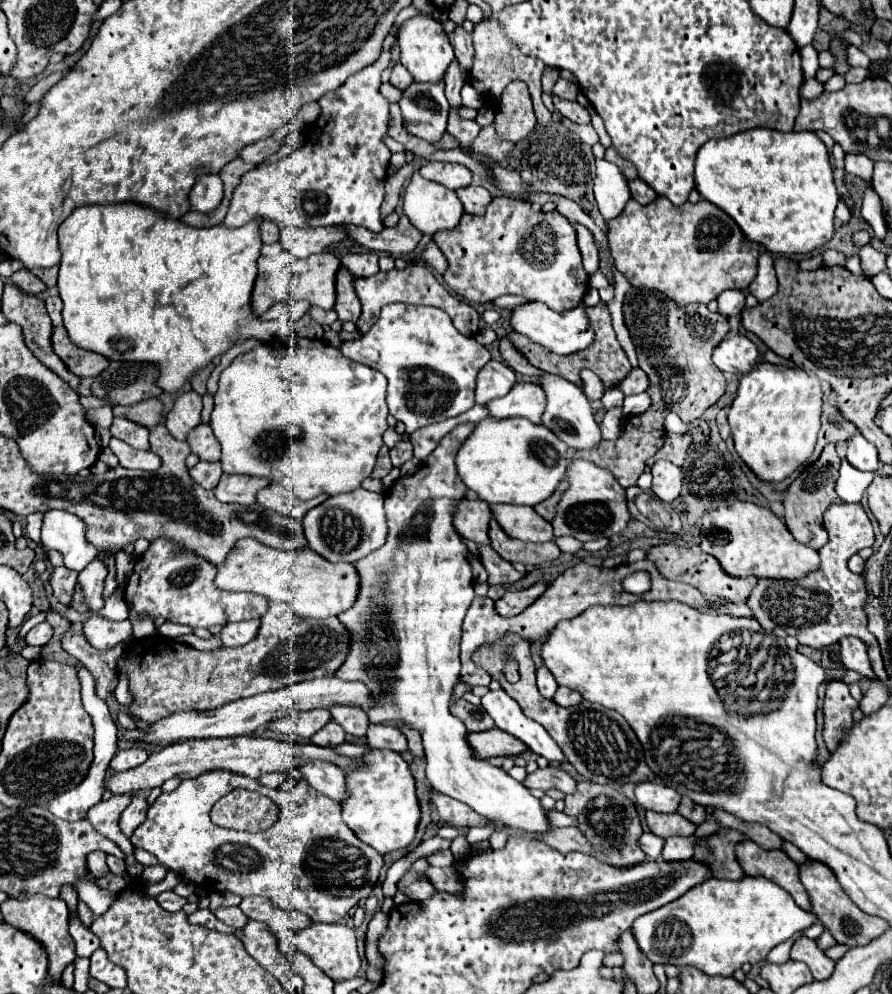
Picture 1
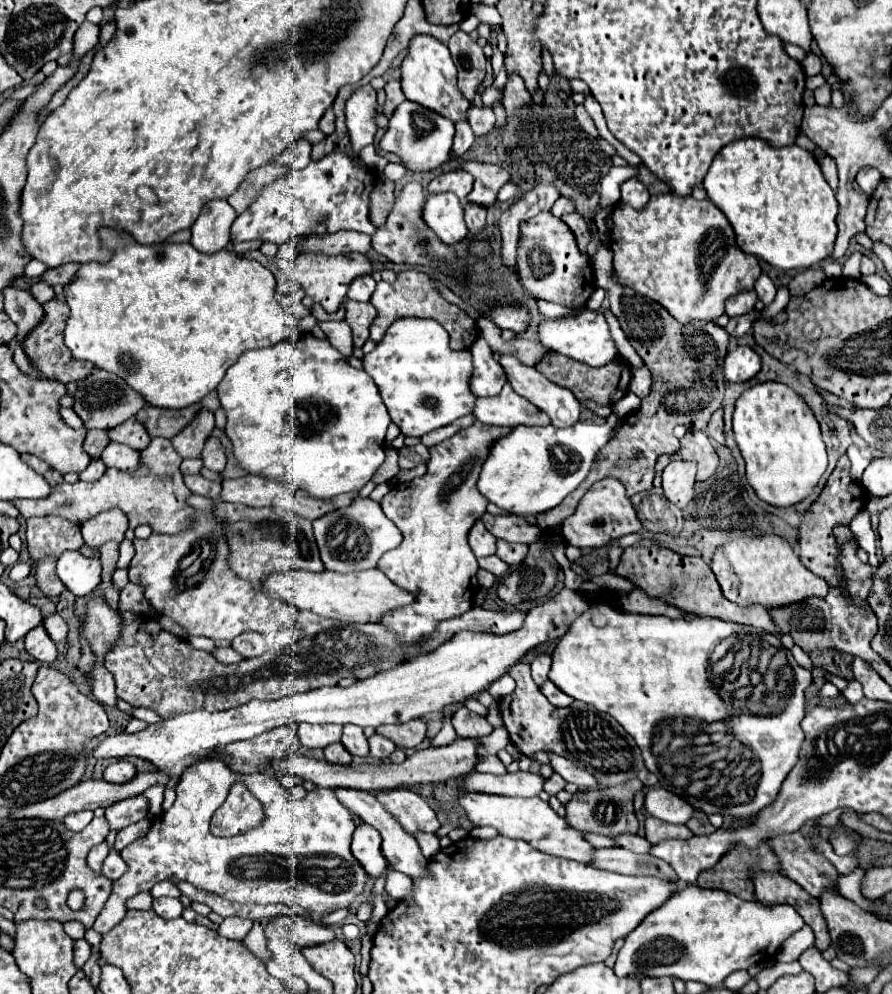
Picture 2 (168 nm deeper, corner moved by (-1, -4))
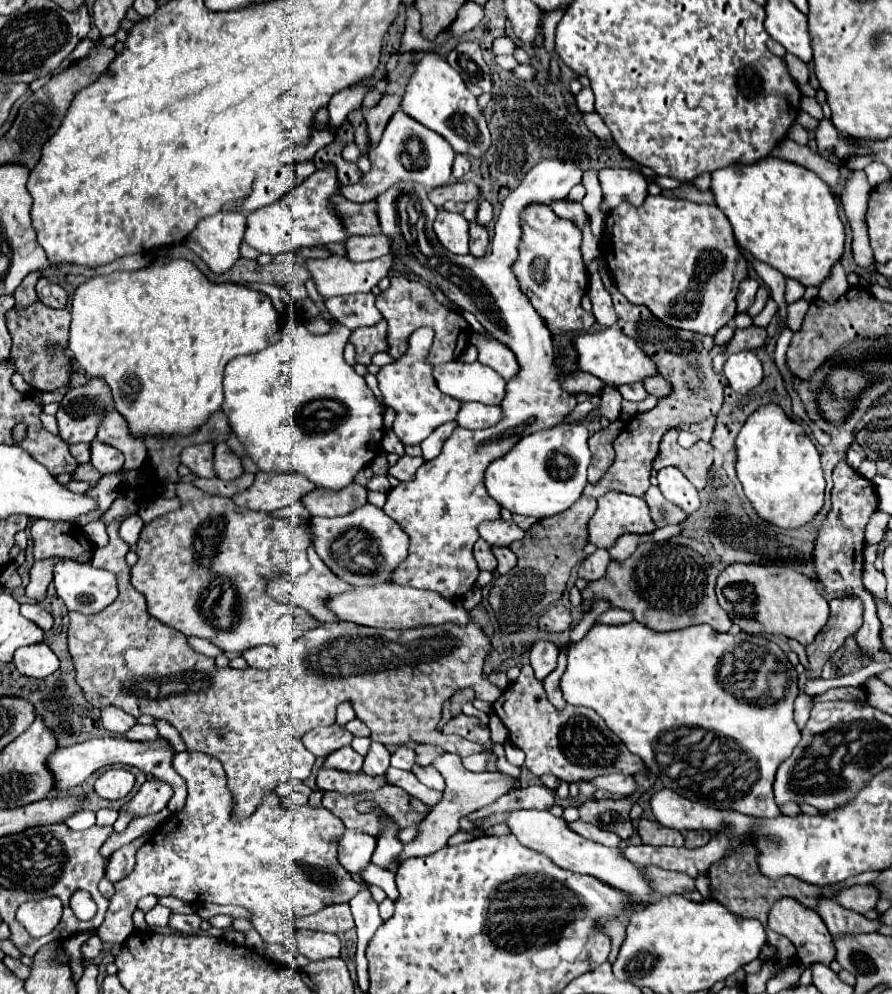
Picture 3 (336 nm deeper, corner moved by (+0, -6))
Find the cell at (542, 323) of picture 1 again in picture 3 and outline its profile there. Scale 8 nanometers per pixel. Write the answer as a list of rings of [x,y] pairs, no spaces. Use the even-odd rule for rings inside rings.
[[[618,327],[604,329],[600,333],[586,333],[574,339],[574,347],[578,351],[578,365],[582,371],[596,375],[606,385],[620,387],[624,383],[636,383],[644,381],[646,377],[658,375],[656,363],[636,345],[634,339],[626,337]]]

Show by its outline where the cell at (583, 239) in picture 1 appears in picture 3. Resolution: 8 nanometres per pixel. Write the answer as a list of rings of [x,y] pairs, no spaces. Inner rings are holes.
[[[560,199],[560,201],[554,201],[550,207],[552,207],[552,211],[554,211],[558,217],[576,223],[580,229],[584,227],[584,223],[586,223],[586,211],[582,209],[580,203],[570,201],[570,199]]]

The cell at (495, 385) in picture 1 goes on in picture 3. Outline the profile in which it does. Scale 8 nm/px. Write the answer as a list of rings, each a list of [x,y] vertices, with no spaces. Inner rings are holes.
[[[480,361],[442,363],[434,367],[432,375],[444,395],[462,403],[478,401],[484,405],[500,405],[506,395],[506,381]]]

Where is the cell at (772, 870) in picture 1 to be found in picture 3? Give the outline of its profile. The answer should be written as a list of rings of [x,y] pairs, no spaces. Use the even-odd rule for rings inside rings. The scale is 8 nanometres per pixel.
[[[780,899],[776,901],[776,905],[772,907],[772,913],[768,917],[768,927],[772,931],[776,931],[778,935],[784,935],[792,941],[792,945],[798,951],[798,959],[804,967],[812,967],[814,963],[822,963],[822,965],[830,965],[836,957],[836,947],[832,941],[832,935],[828,933],[824,921],[820,919],[820,915],[816,911],[804,909],[804,905],[796,905],[796,901],[792,899]]]

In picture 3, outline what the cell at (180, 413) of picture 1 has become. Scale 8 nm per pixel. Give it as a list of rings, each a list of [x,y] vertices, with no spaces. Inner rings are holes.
[[[192,445],[188,449],[184,449],[184,453],[180,455],[182,465],[186,465],[196,477],[206,477],[212,479],[216,477],[214,471],[214,445]]]

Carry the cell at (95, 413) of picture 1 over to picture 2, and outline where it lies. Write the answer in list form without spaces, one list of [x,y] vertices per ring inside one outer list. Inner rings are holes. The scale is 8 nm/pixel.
[[[61,407],[61,417],[63,417],[65,423],[69,423],[73,429],[81,429],[81,427],[85,427],[85,423],[81,421],[81,417],[79,417],[73,409],[65,409],[65,407]]]

